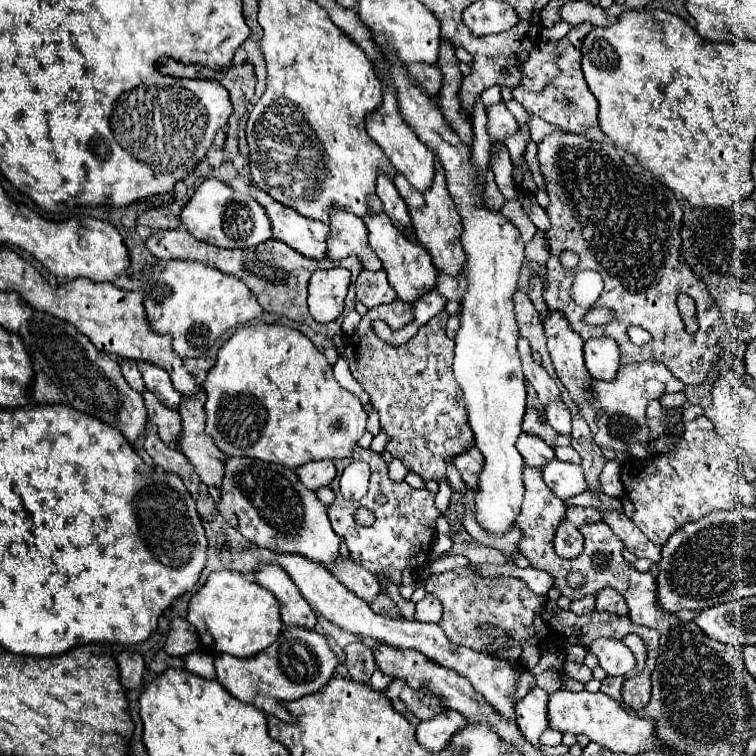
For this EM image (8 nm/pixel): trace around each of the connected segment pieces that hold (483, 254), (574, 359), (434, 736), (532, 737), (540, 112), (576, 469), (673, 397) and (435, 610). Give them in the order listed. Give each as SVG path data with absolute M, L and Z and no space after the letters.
M374 42L378 50L378 58L388 62L386 66L386 86L392 86L398 98L398 110L406 126L414 130L418 140L440 160L444 174L446 174L446 186L448 192L456 204L458 214L462 216L462 248L466 254L464 274L468 278L468 288L462 298L462 310L460 310L460 330L456 336L456 358L454 358L454 376L460 388L464 390L466 408L468 408L468 420L476 436L476 446L482 450L486 462L480 472L480 492L476 494L476 520L482 528L486 528L492 534L504 534L512 528L514 518L520 512L522 496L524 496L524 484L522 484L522 456L516 450L516 440L522 434L522 416L526 410L526 388L524 388L524 374L522 374L522 362L516 348L518 342L518 324L514 314L514 294L518 290L518 278L524 264L524 240L520 238L518 228L506 218L500 210L490 210L484 206L484 184L486 180L478 176L478 170L472 162L472 150L458 138L458 134L452 130L448 120L444 118L442 110L438 108L436 100L432 100L420 84L416 84L404 62L390 52L388 48L380 48Z
M550 310L546 318L542 318L542 324L546 330L548 352L556 374L580 408L584 402L592 400L592 378L584 366L584 340L576 332L572 332L572 328L568 328L566 324L566 318L554 310Z
M444 710L442 714L430 718L430 720L424 720L418 724L416 728L416 740L430 752L438 754L442 752L448 744L450 744L450 738L462 730L466 726L466 718L460 714L460 712L454 712L454 710Z
M532 688L522 702L516 704L516 722L536 748L540 748L540 734L548 728L548 694L542 688Z
M588 22L574 26L566 38L558 40L556 48L550 48L550 44L540 42L536 50L530 52L530 58L522 66L522 74L524 74L522 84L512 92L514 100L520 102L530 114L540 116L542 120L576 134L586 132L588 126L598 126L598 120L596 120L598 104L594 94L588 90L584 72L580 68L580 60L582 60L580 48L590 30L592 30L592 24Z
M552 460L550 464L546 464L542 468L542 476L546 486L552 490L552 494L560 500L568 500L576 494L582 494L588 490L584 472L580 466L576 464L568 464L568 462L560 462L560 460Z
M684 392L664 394L664 396L660 398L660 404L662 404L664 408L678 408L678 406L682 406L684 402L686 402L686 394L684 394Z
M426 594L424 600L416 602L416 616L414 618L418 622L430 622L430 624L440 622L440 618L442 618L442 606L438 604L438 598Z

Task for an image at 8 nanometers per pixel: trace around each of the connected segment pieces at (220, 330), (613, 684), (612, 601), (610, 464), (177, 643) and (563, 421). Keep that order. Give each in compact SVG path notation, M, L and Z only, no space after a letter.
M170 260L148 282L150 290L144 300L148 322L154 332L174 338L174 352L182 358L202 356L226 330L256 320L262 314L262 306L246 284L202 262Z
M618 676L618 678L604 678L602 680L602 692L606 692L608 696L612 696L614 700L620 700L620 688L622 688L622 684L626 682L628 678L626 676Z
M602 588L596 596L596 610L600 612L614 612L620 616L628 614L628 606L624 598L614 588Z
M608 460L606 466L600 472L600 486L602 492L614 496L614 494L622 494L624 486L620 480L620 470L622 470L622 462L620 460Z
M174 618L170 624L170 632L168 632L164 650L170 656L182 658L198 648L200 648L200 638L198 638L198 632L194 630L194 626L186 618Z
M562 400L558 402L552 402L548 408L546 408L546 418L548 418L548 424L560 432L560 434L570 434L570 412L568 408L562 404Z

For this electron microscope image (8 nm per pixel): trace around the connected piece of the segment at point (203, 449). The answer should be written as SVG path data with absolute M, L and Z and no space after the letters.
M184 396L178 410L182 416L180 452L194 464L200 480L206 486L222 488L224 462L228 456L220 452L214 440L204 432L206 424L204 404L194 396Z

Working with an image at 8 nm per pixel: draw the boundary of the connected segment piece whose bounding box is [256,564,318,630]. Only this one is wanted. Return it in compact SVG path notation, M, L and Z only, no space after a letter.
M260 564L256 572L256 580L260 586L270 590L278 600L282 608L282 622L288 628L306 628L314 630L316 626L316 614L310 608L310 604L302 598L298 588L292 584L290 576L282 572L280 566L274 564Z

